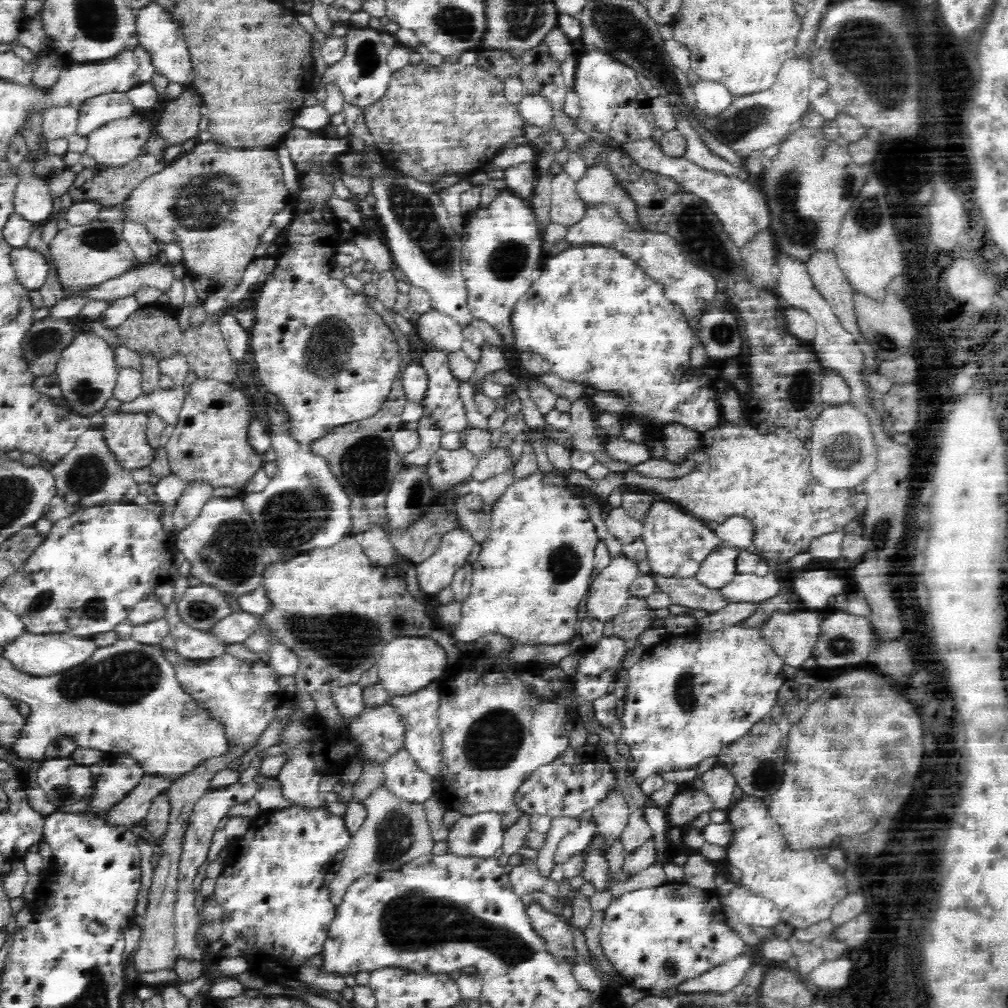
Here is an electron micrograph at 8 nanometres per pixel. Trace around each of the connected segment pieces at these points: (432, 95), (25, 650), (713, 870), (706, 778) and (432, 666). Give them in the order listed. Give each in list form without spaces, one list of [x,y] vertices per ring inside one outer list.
[[[423,60],[417,65],[408,64],[403,66],[401,70],[393,72],[390,84],[388,84],[388,90],[386,94],[382,96],[382,100],[378,100],[376,104],[362,110],[364,114],[365,125],[368,127],[370,134],[372,134],[372,140],[376,144],[376,148],[380,150],[384,162],[390,166],[390,168],[396,168],[396,170],[402,170],[406,174],[410,174],[410,177],[418,178],[422,182],[438,182],[442,180],[444,176],[459,176],[460,178],[466,178],[476,170],[483,170],[496,154],[501,150],[504,144],[508,144],[512,138],[516,136],[524,135],[524,126],[526,124],[523,116],[520,114],[519,109],[515,104],[508,102],[506,95],[504,95],[504,84],[496,76],[488,74],[483,68],[478,65],[464,65],[462,63],[450,64],[449,62],[443,62],[439,66],[432,66],[427,60]]]
[[[26,632],[14,644],[4,646],[1,656],[12,661],[14,667],[22,672],[47,677],[82,664],[97,648],[91,639],[82,639],[66,633],[57,635]]]
[[[698,852],[688,856],[683,864],[684,877],[682,882],[689,884],[691,887],[716,890],[714,878],[719,872],[718,865],[713,861],[704,858]]]
[[[718,763],[704,773],[701,779],[704,781],[703,791],[712,798],[713,808],[728,811],[732,806],[733,793],[736,790],[736,780],[732,774]]]
[[[430,636],[426,637],[396,637],[388,646],[382,649],[380,658],[375,664],[378,671],[379,684],[396,699],[409,695],[431,683],[441,679],[447,670],[446,652]]]

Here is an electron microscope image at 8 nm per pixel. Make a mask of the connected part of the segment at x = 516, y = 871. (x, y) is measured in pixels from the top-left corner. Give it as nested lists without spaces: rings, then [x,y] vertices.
[[[522,860],[520,864],[513,866],[509,873],[509,881],[512,885],[512,893],[521,899],[526,894],[542,891],[552,898],[558,896],[559,883],[550,880],[549,877],[540,875],[536,862]]]

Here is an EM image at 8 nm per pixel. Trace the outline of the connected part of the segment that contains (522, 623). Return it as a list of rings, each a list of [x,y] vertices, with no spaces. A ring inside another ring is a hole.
[[[538,470],[525,477],[513,479],[512,484],[497,496],[496,502],[492,505],[492,513],[489,519],[492,521],[490,536],[481,543],[481,551],[478,560],[473,564],[471,591],[468,598],[461,603],[460,624],[454,628],[450,636],[455,642],[472,642],[476,637],[489,632],[499,632],[518,641],[518,644],[526,645],[558,645],[566,642],[574,631],[578,631],[578,618],[581,614],[580,604],[585,595],[588,583],[591,581],[595,570],[594,549],[599,539],[593,522],[590,520],[588,511],[578,498],[578,489],[569,484],[558,486],[558,484],[546,484],[544,472]]]

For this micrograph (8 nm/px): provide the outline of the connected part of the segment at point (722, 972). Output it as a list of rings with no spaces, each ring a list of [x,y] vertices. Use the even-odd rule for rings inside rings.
[[[740,953],[733,959],[709,968],[698,976],[684,980],[677,986],[679,993],[692,994],[697,992],[725,993],[734,988],[744,976],[745,970],[751,965],[750,956]]]

